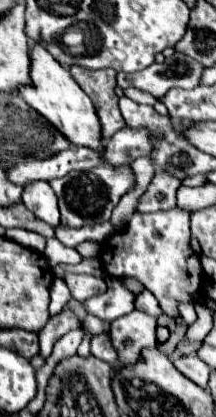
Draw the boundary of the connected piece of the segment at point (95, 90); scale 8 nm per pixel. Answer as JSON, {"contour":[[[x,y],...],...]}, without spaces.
{"contour":[[[71,66],[71,74],[75,82],[87,92],[93,100],[97,116],[103,126],[103,136],[109,140],[117,130],[125,126],[125,120],[119,112],[119,98],[115,94],[115,70],[85,70],[79,66]]]}

